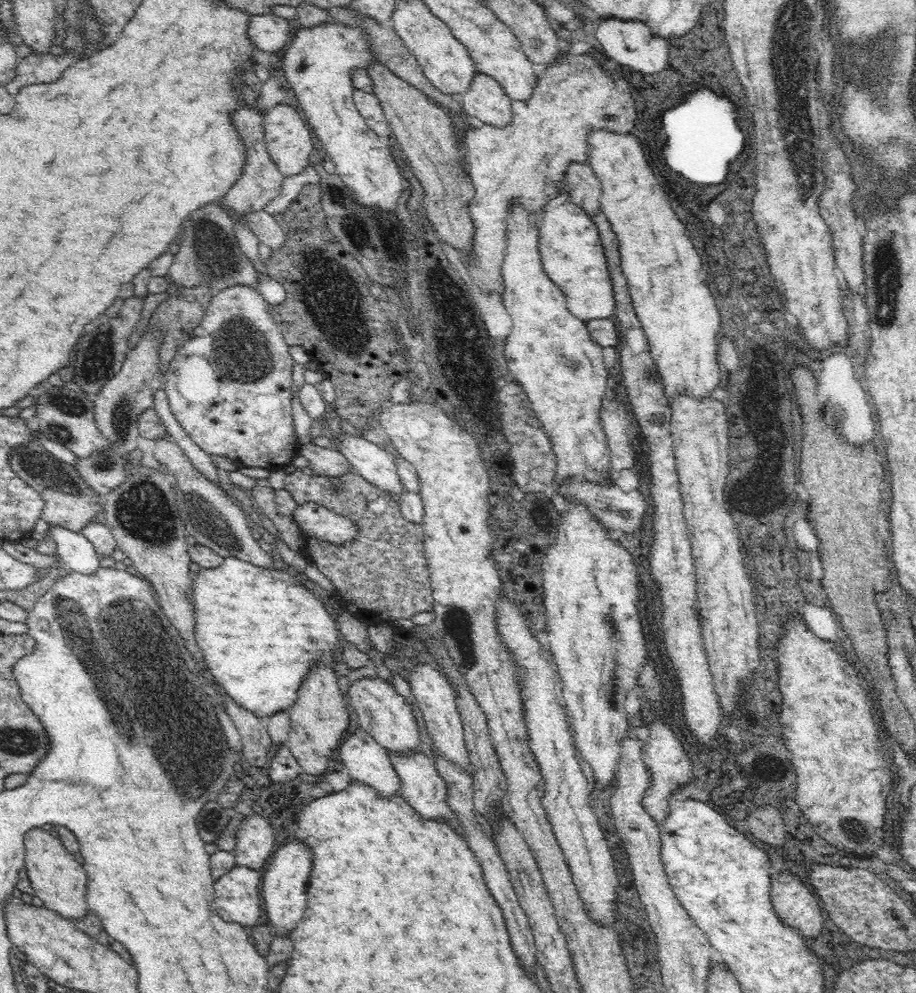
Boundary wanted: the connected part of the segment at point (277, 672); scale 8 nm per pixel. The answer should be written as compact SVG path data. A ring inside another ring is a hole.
M226 557L224 564L200 569L191 579L194 586L190 586L189 600L194 598L194 614L198 614L198 646L212 676L222 684L220 688L230 694L238 706L261 719L288 710L297 701L302 680L305 681L312 664L322 658L329 659L330 652L338 649L337 621L332 620L333 616L308 588L300 586L298 580L286 572L264 570L239 558Z

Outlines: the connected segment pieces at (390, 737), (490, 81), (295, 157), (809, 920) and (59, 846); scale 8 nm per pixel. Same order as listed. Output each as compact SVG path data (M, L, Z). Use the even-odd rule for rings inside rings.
M362 677L354 680L348 692L350 704L354 707L359 729L371 734L384 749L390 753L414 750L420 744L418 722L407 700L398 694L392 683L381 677Z
M481 72L474 74L470 90L466 90L459 101L476 124L495 127L510 125L510 118L513 117L512 100L501 84L490 75Z
M276 105L263 115L262 128L267 147L267 154L284 178L300 176L308 166L313 151L312 134L308 130L304 118L292 110L290 105Z
M780 874L772 880L771 901L781 922L798 930L806 939L816 939L822 934L820 904L808 886L798 882L792 874Z
M36 827L25 834L25 869L29 876L34 896L40 898L47 909L56 911L69 921L76 921L87 917L92 911L87 905L87 872L83 865L76 861L63 842L50 835L40 827Z

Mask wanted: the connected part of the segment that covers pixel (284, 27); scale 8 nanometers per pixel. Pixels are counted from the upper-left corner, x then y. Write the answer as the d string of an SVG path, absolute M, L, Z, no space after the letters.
M251 14L248 26L250 38L258 42L258 48L264 52L276 53L284 49L291 39L290 20L270 14Z

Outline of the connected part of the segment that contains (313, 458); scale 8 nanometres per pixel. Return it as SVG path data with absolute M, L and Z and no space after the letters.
M313 442L299 445L299 454L308 461L307 471L317 476L339 477L352 471L348 459L331 447L320 447Z

